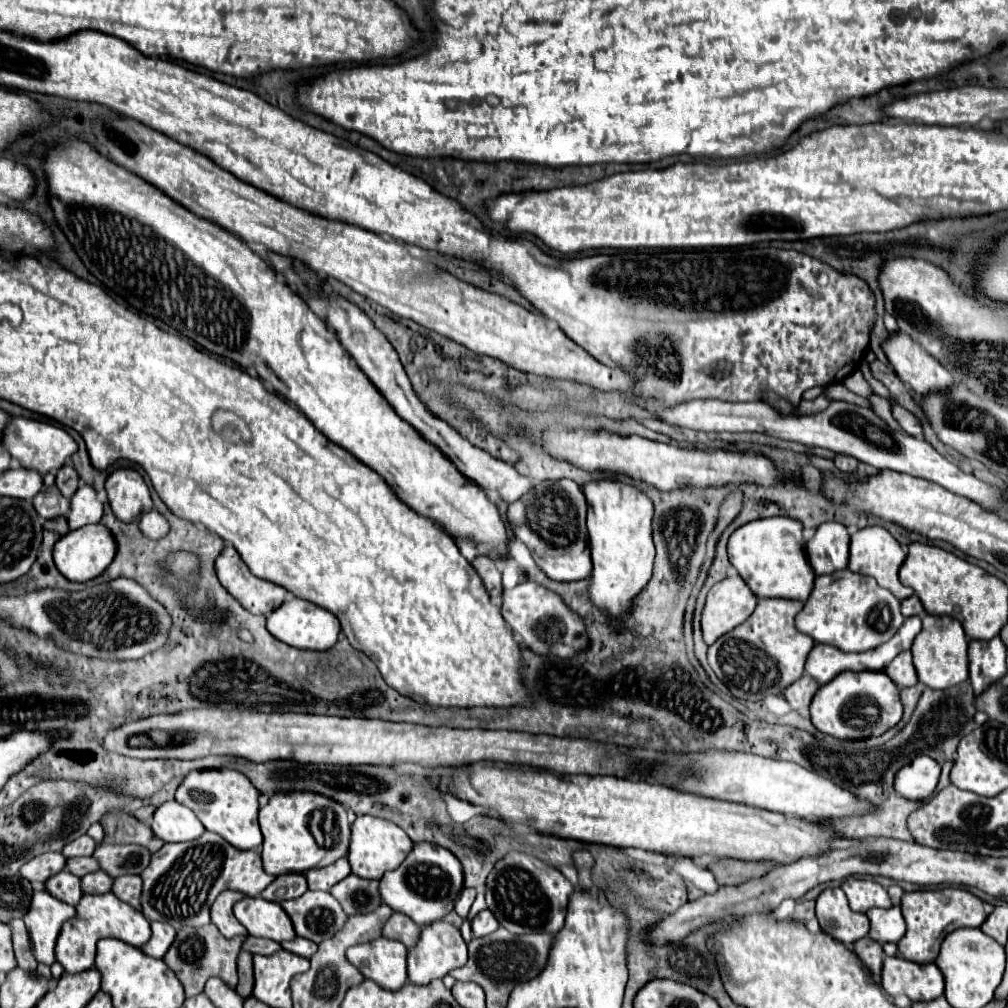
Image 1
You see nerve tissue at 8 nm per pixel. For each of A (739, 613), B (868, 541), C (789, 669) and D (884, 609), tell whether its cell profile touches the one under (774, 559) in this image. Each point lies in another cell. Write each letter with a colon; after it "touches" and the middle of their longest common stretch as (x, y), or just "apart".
A: touches (748, 586)
B: apart
C: touches (783, 598)
D: touches (811, 589)

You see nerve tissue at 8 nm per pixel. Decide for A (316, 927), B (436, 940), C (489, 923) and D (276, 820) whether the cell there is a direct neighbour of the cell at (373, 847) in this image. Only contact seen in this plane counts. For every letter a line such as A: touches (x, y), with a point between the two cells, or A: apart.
A: apart
B: apart
C: apart
D: touches (349, 840)

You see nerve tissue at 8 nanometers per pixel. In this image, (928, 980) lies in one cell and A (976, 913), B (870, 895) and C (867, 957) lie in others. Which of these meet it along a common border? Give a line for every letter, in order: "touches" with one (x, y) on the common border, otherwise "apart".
A: touches (915, 962)
B: apart
C: touches (882, 965)

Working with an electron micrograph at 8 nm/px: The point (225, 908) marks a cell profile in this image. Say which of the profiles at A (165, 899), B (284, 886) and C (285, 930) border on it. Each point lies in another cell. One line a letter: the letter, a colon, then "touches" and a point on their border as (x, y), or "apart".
A: touches (221, 892)
B: apart
C: touches (237, 918)

